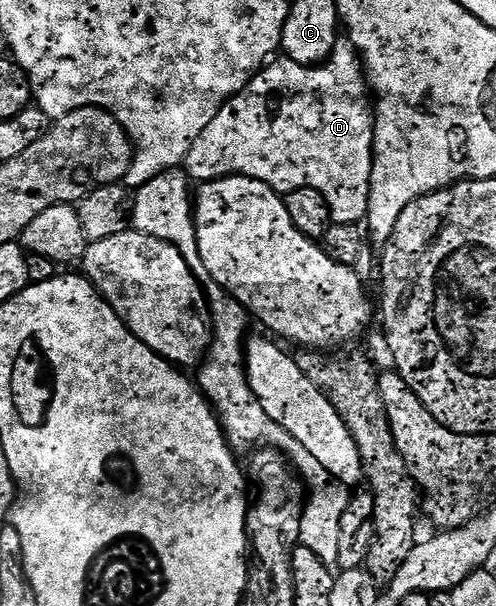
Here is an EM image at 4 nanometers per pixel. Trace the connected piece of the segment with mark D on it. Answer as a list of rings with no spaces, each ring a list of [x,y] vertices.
[[[341,37],[338,38],[335,49],[324,63],[310,65],[299,61],[291,61],[288,57],[277,57],[266,63],[237,96],[227,100],[223,105],[223,109],[219,109],[219,113],[215,113],[215,121],[211,121],[211,125],[207,125],[207,129],[203,129],[203,133],[199,133],[195,145],[191,145],[191,153],[187,153],[183,167],[184,170],[189,170],[191,178],[197,179],[196,181],[201,183],[210,183],[212,179],[222,179],[228,175],[246,175],[255,181],[263,181],[270,189],[278,193],[303,189],[304,187],[319,189],[319,193],[323,193],[323,197],[331,209],[333,223],[360,224],[368,216],[369,198],[371,197],[373,113],[371,88],[361,62],[361,56],[348,38]]]

